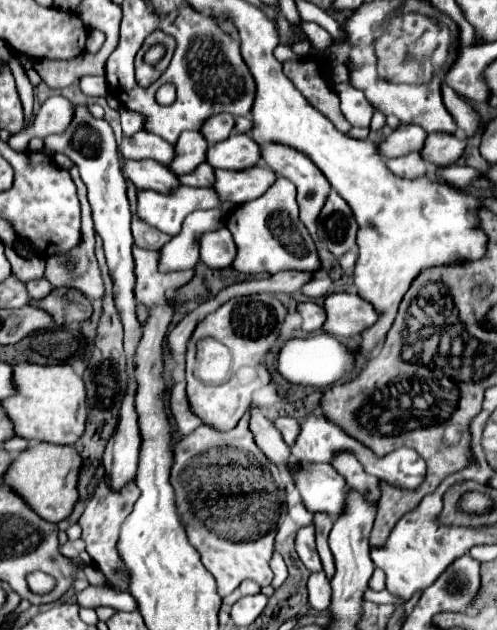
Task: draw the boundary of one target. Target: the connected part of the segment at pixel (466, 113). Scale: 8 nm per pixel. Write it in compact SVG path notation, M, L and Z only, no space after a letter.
M442 83L442 101L448 113L454 117L460 133L464 131L468 137L472 137L480 127L480 117L474 113L474 109L462 97L458 97L454 89L450 89L446 83Z

